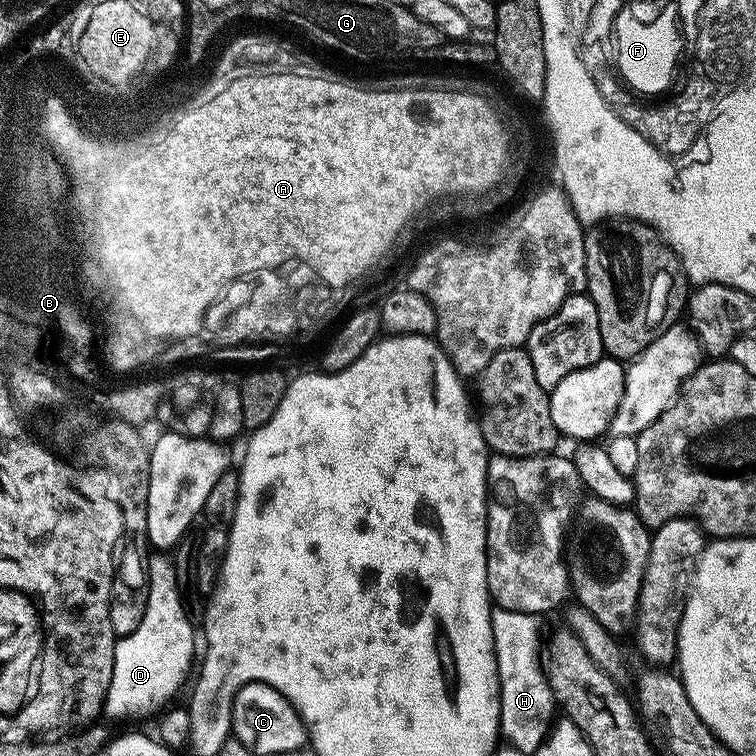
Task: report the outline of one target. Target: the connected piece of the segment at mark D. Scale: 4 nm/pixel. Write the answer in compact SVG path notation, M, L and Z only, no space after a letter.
M171 559L156 560L146 572L148 600L134 634L119 637L114 650L114 674L110 690L104 699L103 715L120 720L123 716L136 716L148 712L155 704L168 700L184 682L188 671L193 671L192 655L198 652L198 636L188 621L184 608L185 597L176 580L176 566Z

